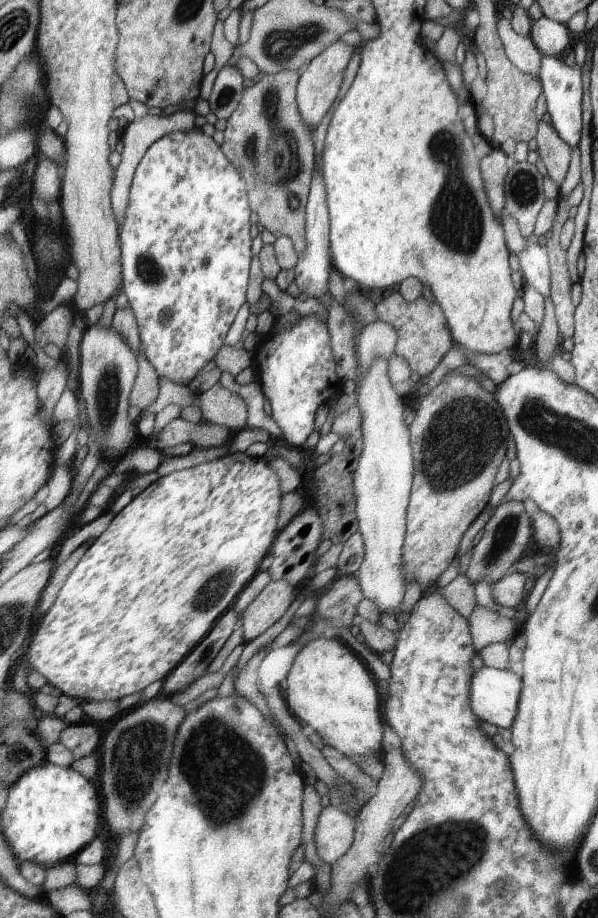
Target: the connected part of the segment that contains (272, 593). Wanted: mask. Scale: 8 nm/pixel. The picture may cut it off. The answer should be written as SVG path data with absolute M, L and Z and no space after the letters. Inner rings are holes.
M286 579L271 580L246 607L240 620L245 642L268 630L274 622L285 619L284 612L294 600L294 584Z

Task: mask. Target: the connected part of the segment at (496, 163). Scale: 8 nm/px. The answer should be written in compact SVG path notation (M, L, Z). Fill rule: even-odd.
M493 147L488 156L481 158L481 170L485 176L486 191L493 206L494 214L500 218L504 208L504 188L508 172L508 156L500 148Z

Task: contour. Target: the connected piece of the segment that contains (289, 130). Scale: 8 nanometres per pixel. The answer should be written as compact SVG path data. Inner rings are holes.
M280 70L273 75L264 75L260 78L259 82L256 82L253 86L246 88L246 94L242 97L241 105L238 106L236 112L233 116L227 118L228 123L226 124L226 129L224 130L224 142L222 142L222 150L228 156L230 162L233 166L237 168L241 174L246 174L244 176L246 182L249 184L249 196L250 196L250 206L253 207L256 214L257 221L274 234L274 236L279 237L282 235L288 236L292 239L294 248L296 252L300 254L306 246L306 236L304 236L304 206L306 206L306 200L308 200L308 190L310 190L310 178L312 178L312 168L314 168L314 141L312 140L312 128L310 124L306 124L305 119L302 118L300 107L297 104L297 85L300 84L302 70Z

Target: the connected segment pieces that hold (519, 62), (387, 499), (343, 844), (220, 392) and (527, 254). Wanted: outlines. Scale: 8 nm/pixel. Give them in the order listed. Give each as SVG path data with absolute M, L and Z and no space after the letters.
M502 17L498 22L502 29L502 42L506 45L509 60L519 70L528 74L539 75L543 54L536 48L534 40L529 35L520 36L511 26L511 20Z
M376 358L372 366L368 368L368 372L359 374L357 379L357 403L362 413L359 435L362 438L363 451L359 458L358 468L353 474L353 487L355 488L358 531L363 536L365 553L359 570L353 576L358 578L364 598L372 600L378 606L380 613L386 612L397 619L400 618L400 612L402 612L402 600L404 600L407 585L405 575L402 574L402 564L406 536L406 511L410 502L410 492L412 492L414 468L412 468L412 454L410 454L410 442L408 442L408 426L404 424L404 406L400 404L400 396L388 382L386 364L388 364L386 358Z
M332 805L322 809L320 816L318 816L318 822L316 822L314 838L318 856L324 862L332 864L348 852L348 848L354 842L354 832L356 830L356 822L354 820L355 817L348 816L348 814L338 810L338 808L334 808Z
M218 382L198 395L205 422L224 424L234 433L247 427L248 404L238 393Z
M530 234L526 247L518 252L524 284L533 286L545 298L551 296L551 268L546 246L538 243L538 236Z

